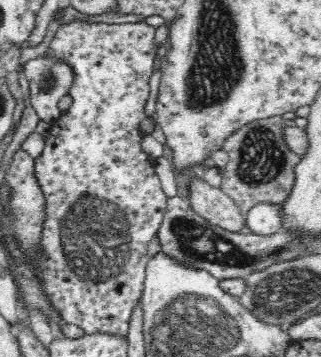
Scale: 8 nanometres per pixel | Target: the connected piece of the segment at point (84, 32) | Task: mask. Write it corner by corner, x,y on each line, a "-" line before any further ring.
73,17
70,21
61,24
55,32
52,42
47,52
61,59
65,59
75,71
75,82
73,88
69,90
73,102
65,114
62,114
51,123
49,135
45,136
45,146
43,152
34,158
34,167
32,176
35,177
39,185
41,194
44,198
44,215
42,216
42,225
40,226
40,235
34,251
18,250
22,254
24,262
32,266
34,278
40,284
42,292
46,294
46,300
50,302
50,308
59,314
59,317
65,323
71,323
79,326
85,333
107,332
108,334
124,334
127,336
129,323
131,322
131,313
134,304
142,296
144,280
146,276
146,266
149,258
149,248
151,239
158,233
159,227
163,222
166,202
168,197
161,188
159,176
154,169
153,158
146,152
143,152
140,145
141,135
139,123
146,118
145,106
151,98
151,76
154,72
155,58
155,36
153,26
146,24
144,20
138,23
106,24
103,22
89,22
81,20
79,17

